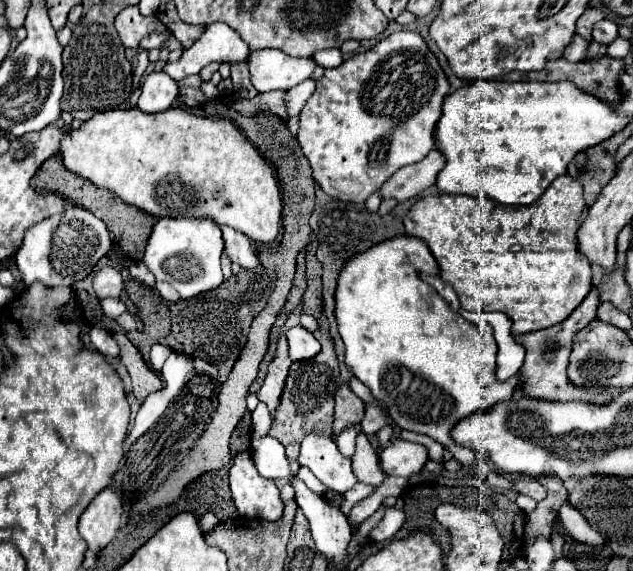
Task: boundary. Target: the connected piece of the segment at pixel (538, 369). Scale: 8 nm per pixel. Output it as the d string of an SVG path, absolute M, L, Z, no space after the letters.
M591 289L591 293L583 299L583 303L561 323L549 327L549 329L541 329L537 333L525 333L519 335L517 341L527 349L525 355L525 363L519 371L519 379L521 379L521 389L523 395L527 399L545 399L545 401L585 401L585 403L597 403L597 405L605 405L609 401L613 401L613 395L609 391L601 391L601 393L589 393L585 389L579 389L575 385L569 385L567 379L567 363L569 363L569 353L571 353L571 343L573 343L573 335L577 331L581 331L589 321L593 321L597 317L597 307L599 307L599 297L597 297L597 289Z

